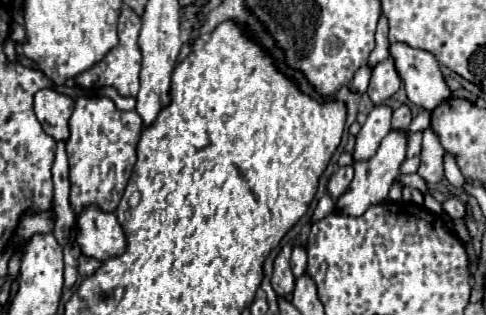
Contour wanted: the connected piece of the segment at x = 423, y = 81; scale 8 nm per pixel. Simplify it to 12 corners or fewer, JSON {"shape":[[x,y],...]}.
{"shape":[[395,42],[407,98],[431,112],[451,96],[431,52]]}

